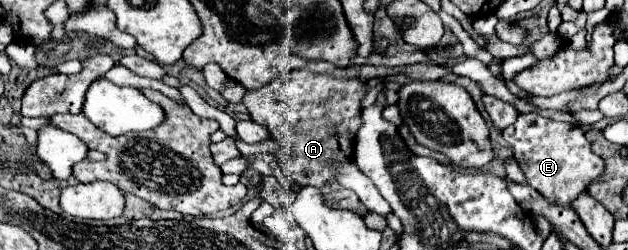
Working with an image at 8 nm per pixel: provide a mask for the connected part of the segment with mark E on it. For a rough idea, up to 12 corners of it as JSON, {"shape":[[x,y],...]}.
{"shape":[[519,114],[503,130],[527,184],[571,204],[603,172],[583,128]]}

